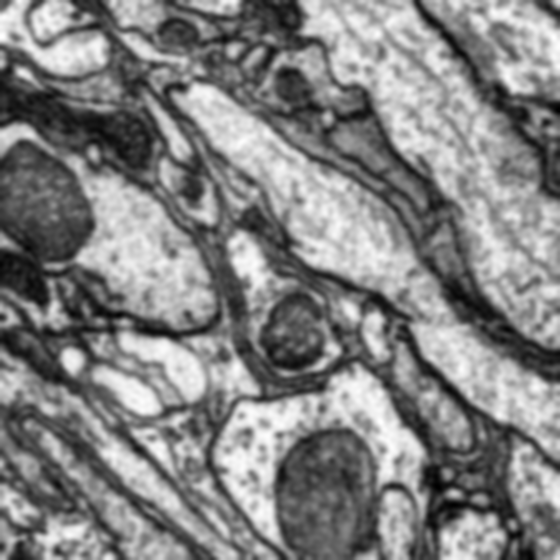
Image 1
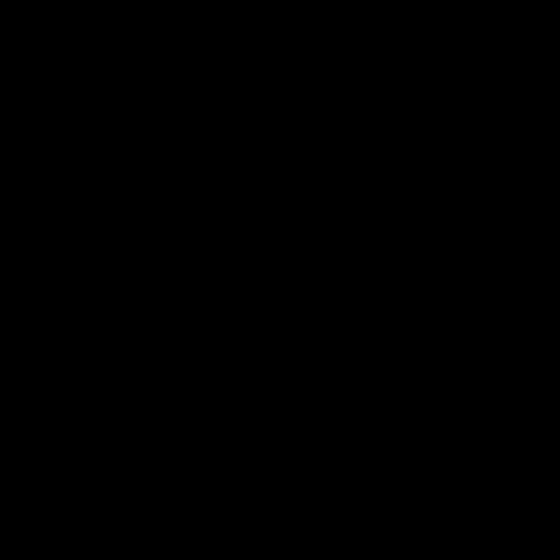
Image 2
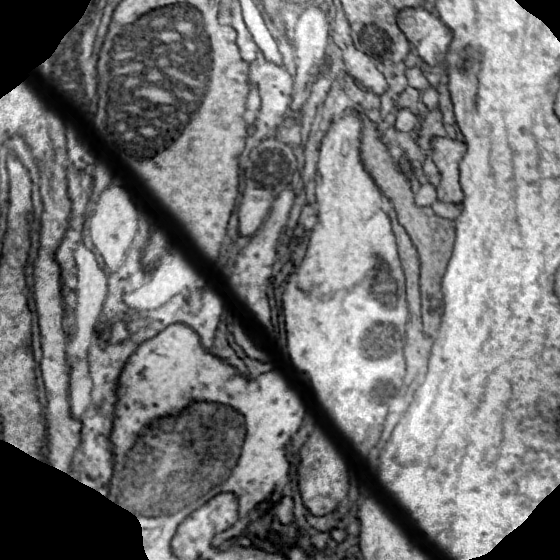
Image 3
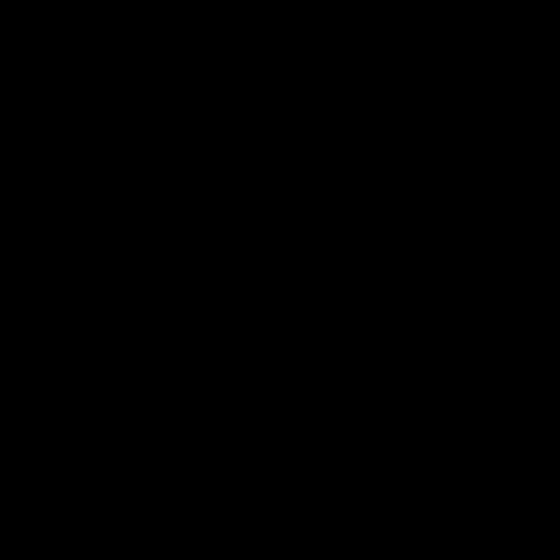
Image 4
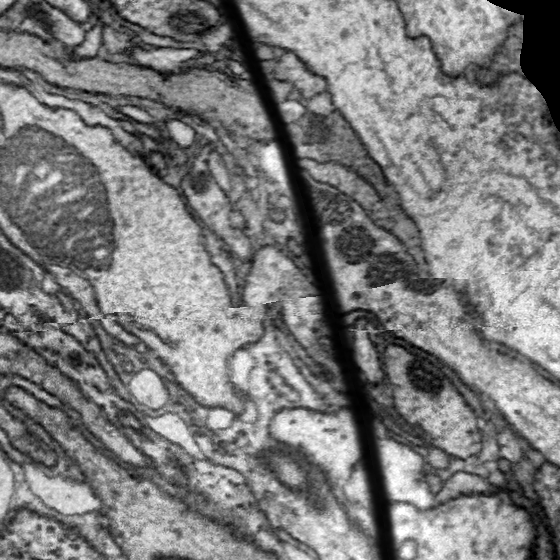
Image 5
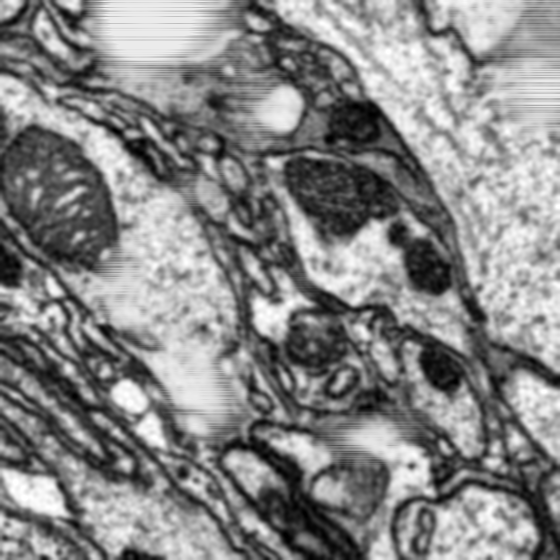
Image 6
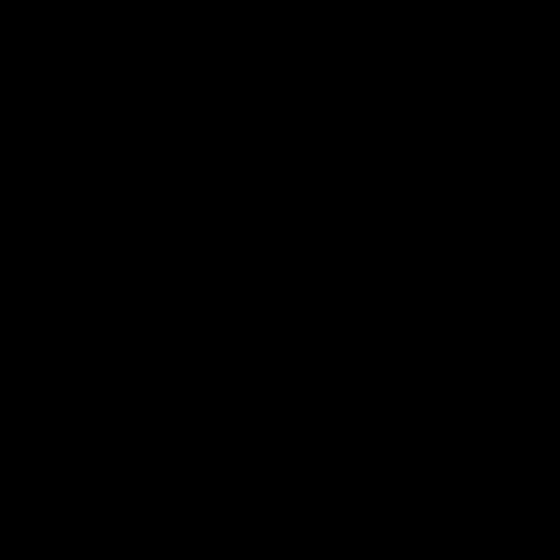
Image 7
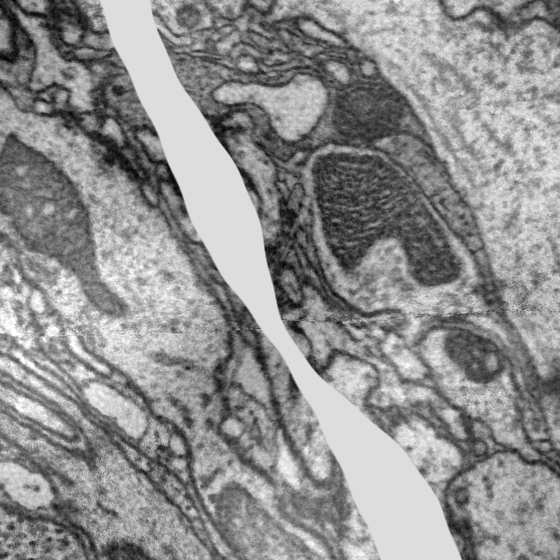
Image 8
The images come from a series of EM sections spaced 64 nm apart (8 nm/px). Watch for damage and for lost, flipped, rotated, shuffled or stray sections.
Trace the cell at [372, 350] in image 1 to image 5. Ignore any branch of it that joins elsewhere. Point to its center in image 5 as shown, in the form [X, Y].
[364, 359]

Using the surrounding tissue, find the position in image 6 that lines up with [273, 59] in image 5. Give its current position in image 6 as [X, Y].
[306, 51]

